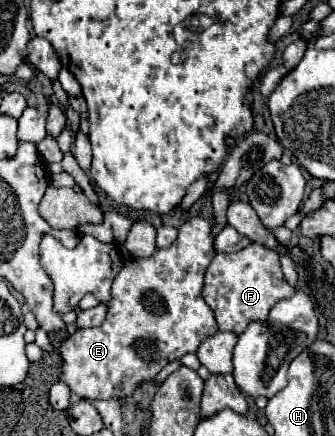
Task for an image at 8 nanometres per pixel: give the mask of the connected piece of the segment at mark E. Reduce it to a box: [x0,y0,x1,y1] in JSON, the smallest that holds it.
[59,217,217,401]

